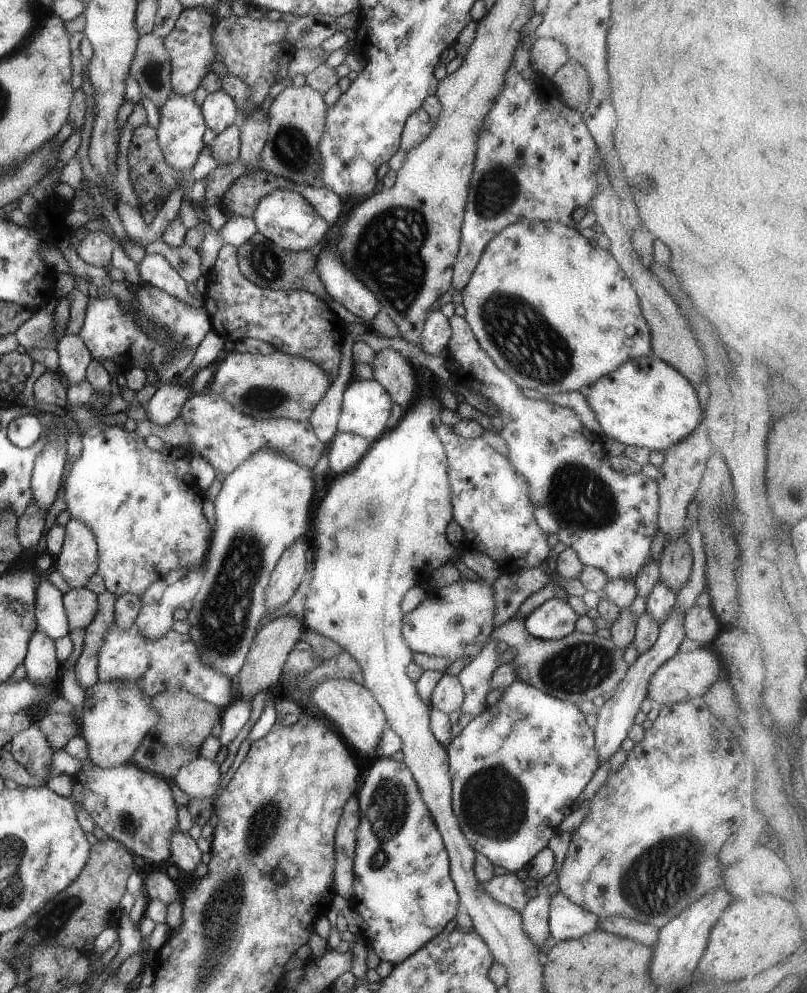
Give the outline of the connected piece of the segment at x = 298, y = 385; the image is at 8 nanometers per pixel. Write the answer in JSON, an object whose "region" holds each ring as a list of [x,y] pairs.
{"region":[[[233,350],[218,364],[208,392],[221,396],[238,412],[252,418],[308,421],[313,408],[329,389],[329,376],[317,364],[278,350],[270,355],[239,353]]]}

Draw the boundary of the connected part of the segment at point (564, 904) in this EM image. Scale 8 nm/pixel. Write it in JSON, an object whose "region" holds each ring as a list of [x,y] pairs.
{"region":[[[562,891],[550,896],[549,931],[557,941],[574,940],[598,929],[599,918],[574,904]]]}

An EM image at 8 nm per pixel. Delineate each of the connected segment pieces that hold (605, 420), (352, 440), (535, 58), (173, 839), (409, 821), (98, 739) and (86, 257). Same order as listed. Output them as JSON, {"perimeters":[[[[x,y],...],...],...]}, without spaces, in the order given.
{"perimeters":[[[[650,354],[619,364],[612,372],[601,376],[585,390],[586,402],[594,411],[605,436],[622,444],[639,446],[652,451],[662,451],[691,435],[703,420],[704,410],[700,408],[695,387],[671,364]]],[[[340,433],[328,444],[329,466],[334,474],[339,475],[354,468],[355,464],[366,454],[371,445],[367,438],[354,433]]],[[[538,37],[530,48],[532,69],[547,79],[555,79],[557,70],[569,61],[566,47],[556,39]]],[[[176,829],[170,837],[169,845],[170,862],[186,874],[194,871],[203,853],[196,845],[196,840],[189,833]]],[[[379,758],[370,765],[364,774],[364,784],[360,786],[360,790],[357,791],[357,801],[360,807],[360,824],[357,828],[357,843],[354,855],[354,882],[353,882],[353,897],[349,900],[350,907],[353,910],[357,910],[368,923],[368,928],[361,934],[365,940],[370,944],[370,948],[378,955],[381,960],[387,960],[392,962],[393,965],[400,964],[403,960],[406,960],[409,956],[420,950],[429,940],[432,940],[437,934],[440,934],[446,924],[456,916],[456,913],[461,910],[462,904],[459,902],[459,894],[455,887],[454,881],[450,876],[449,859],[447,856],[447,850],[433,816],[422,798],[419,786],[414,780],[413,774],[410,769],[402,762],[396,761],[391,758]]],[[[128,679],[99,680],[85,690],[86,700],[78,720],[79,730],[89,746],[88,760],[100,768],[107,769],[132,762],[134,751],[159,723],[159,712],[136,682]]],[[[89,231],[78,247],[78,256],[89,265],[106,268],[111,262],[114,241],[103,231]]]]}

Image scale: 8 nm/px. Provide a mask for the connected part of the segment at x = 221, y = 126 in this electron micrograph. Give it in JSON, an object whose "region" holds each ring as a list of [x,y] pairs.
{"region":[[[220,89],[215,93],[208,93],[201,111],[207,128],[220,134],[226,127],[235,124],[237,108],[232,97]]]}

